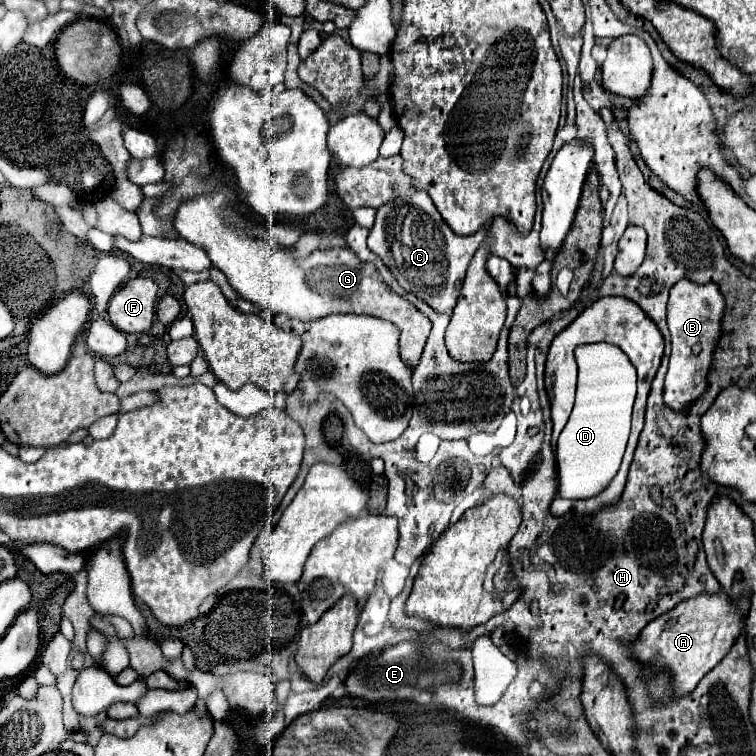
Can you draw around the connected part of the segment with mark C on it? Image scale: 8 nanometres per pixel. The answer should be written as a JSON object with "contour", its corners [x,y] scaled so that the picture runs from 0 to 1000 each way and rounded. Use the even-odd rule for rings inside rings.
{"contour":[[[549,254],[541,262],[522,262],[499,278],[485,325],[507,344],[533,384],[565,399],[575,413],[597,415],[607,394],[618,352],[642,312],[642,302],[634,302],[623,312],[602,310],[578,280],[570,259],[565,254]]]}

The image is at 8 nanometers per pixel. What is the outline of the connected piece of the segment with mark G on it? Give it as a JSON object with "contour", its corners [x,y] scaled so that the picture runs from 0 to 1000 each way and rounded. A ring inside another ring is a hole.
{"contour":[[[292,246],[290,251],[269,254],[266,259],[242,265],[231,280],[229,299],[247,320],[269,325],[313,389],[358,415],[374,415],[380,421],[411,429],[435,415],[485,415],[520,426],[530,437],[528,468],[544,487],[554,479],[562,450],[570,437],[570,426],[546,402],[520,389],[493,349],[480,349],[462,328],[417,331],[414,336],[396,341],[388,336],[388,325],[372,325],[364,317],[340,315],[329,307],[321,286],[311,294],[300,291],[300,280],[313,280],[316,254],[308,246]]]}

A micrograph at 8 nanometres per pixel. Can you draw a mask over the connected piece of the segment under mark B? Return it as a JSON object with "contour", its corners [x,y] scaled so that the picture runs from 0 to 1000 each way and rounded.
{"contour":[[[898,370],[885,386],[882,402],[882,431],[888,439],[888,474],[885,489],[880,497],[877,529],[890,542],[906,542],[919,526],[933,519],[935,492],[940,484],[940,468],[954,444],[954,415],[956,415],[956,392],[946,376],[922,378],[917,373]]]}

